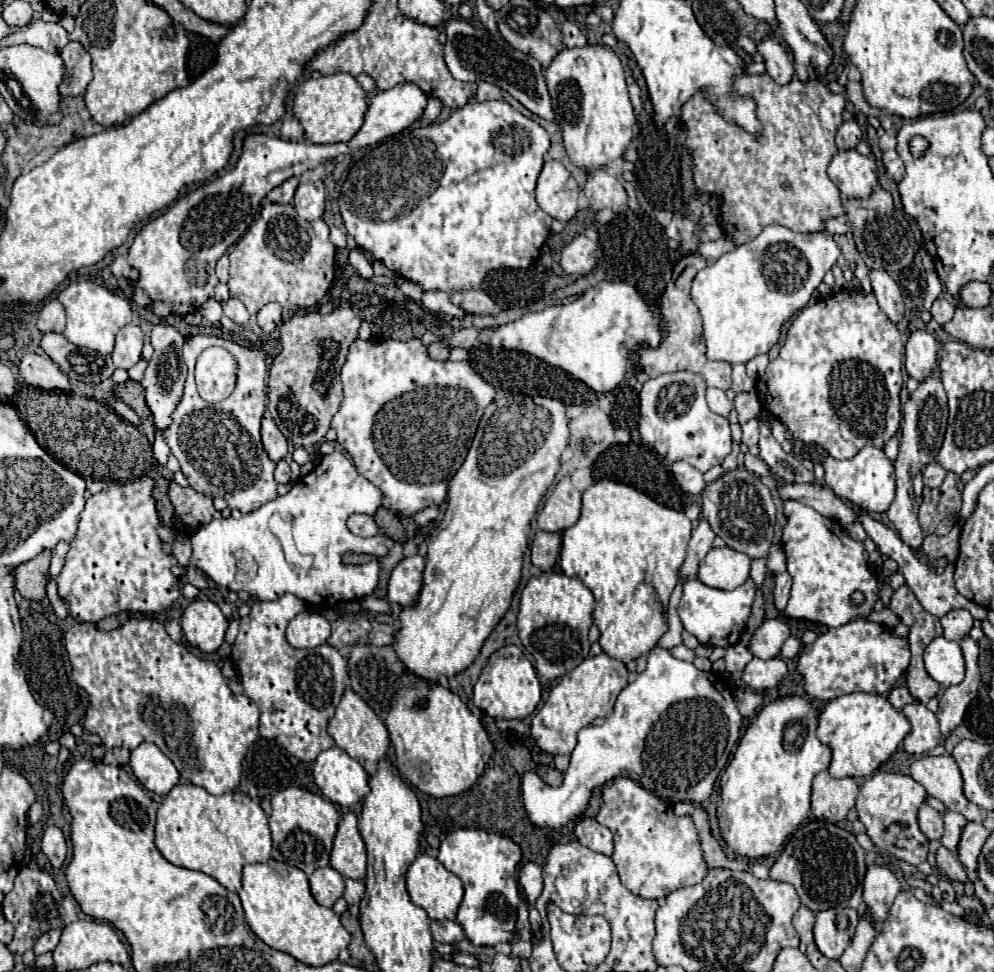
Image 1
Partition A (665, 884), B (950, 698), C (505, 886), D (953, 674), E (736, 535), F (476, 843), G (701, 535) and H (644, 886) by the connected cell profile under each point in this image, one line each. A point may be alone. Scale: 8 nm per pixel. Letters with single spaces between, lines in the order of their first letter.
A H
B
C F
D
E
G

